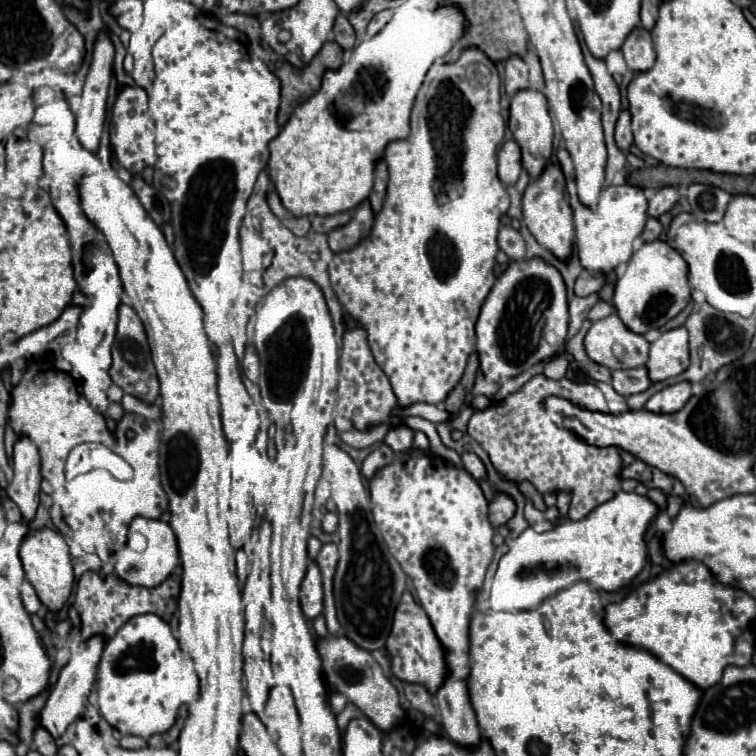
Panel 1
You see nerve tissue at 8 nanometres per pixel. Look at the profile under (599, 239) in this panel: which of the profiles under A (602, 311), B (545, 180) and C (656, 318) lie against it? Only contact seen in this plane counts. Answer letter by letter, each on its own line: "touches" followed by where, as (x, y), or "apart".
A: apart
B: touches (573, 227)
C: touches (630, 257)

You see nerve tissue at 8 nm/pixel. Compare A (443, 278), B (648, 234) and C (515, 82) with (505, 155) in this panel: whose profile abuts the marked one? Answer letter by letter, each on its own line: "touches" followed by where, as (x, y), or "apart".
A: touches (496, 164)
B: apart
C: apart

